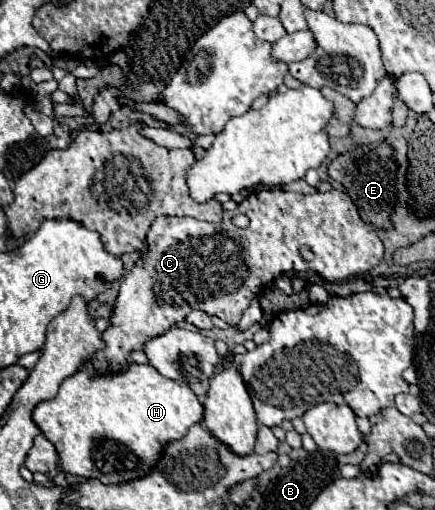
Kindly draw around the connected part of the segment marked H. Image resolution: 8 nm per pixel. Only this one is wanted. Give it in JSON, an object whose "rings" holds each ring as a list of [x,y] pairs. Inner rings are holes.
{"rings":[[[86,360],[76,374],[62,382],[56,398],[44,400],[34,408],[32,420],[54,444],[64,472],[82,478],[96,478],[102,484],[118,484],[144,476],[158,462],[164,444],[182,438],[192,424],[202,420],[202,414],[204,408],[188,384],[164,378],[150,364],[130,362],[124,372],[100,374],[94,368],[94,362]]]}

